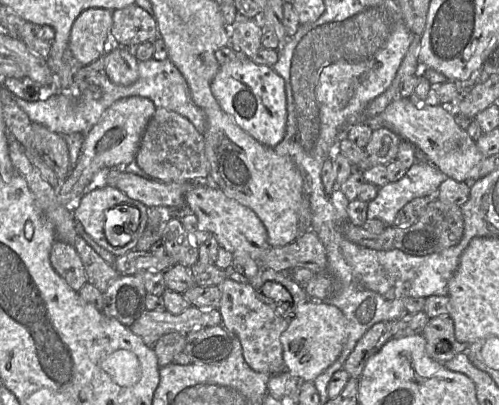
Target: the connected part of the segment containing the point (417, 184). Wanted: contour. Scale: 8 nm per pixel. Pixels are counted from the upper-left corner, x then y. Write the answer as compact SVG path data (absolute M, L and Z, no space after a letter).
M418 149L416 157L417 161L407 169L402 178L378 189L377 196L367 203L367 219L379 219L386 227L393 226L397 213L408 202L415 198L436 195L447 176Z

